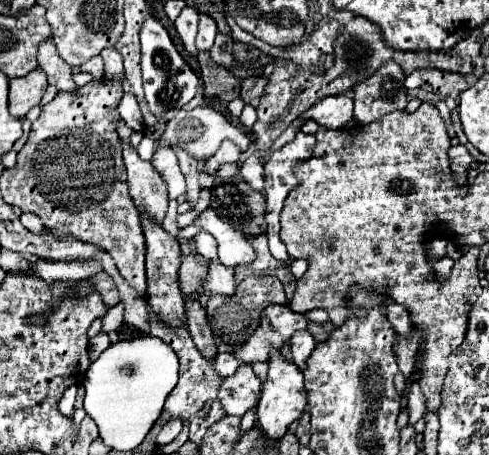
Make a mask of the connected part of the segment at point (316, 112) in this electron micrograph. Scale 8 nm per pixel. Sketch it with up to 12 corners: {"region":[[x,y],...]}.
{"region":[[325,97],[301,113],[277,141],[283,147],[301,125],[315,119],[329,129],[341,129],[353,119],[353,99]]}

